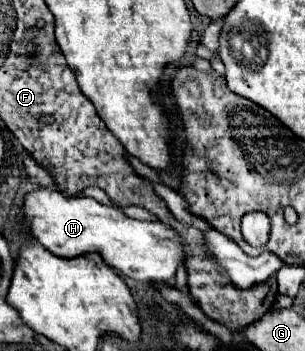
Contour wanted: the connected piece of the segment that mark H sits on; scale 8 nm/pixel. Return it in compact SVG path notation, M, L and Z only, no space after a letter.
M37 188L25 196L21 214L27 220L29 234L51 254L75 258L97 252L109 266L139 282L169 282L177 266L185 264L183 242L169 224L133 220L87 196L67 198L55 188Z

